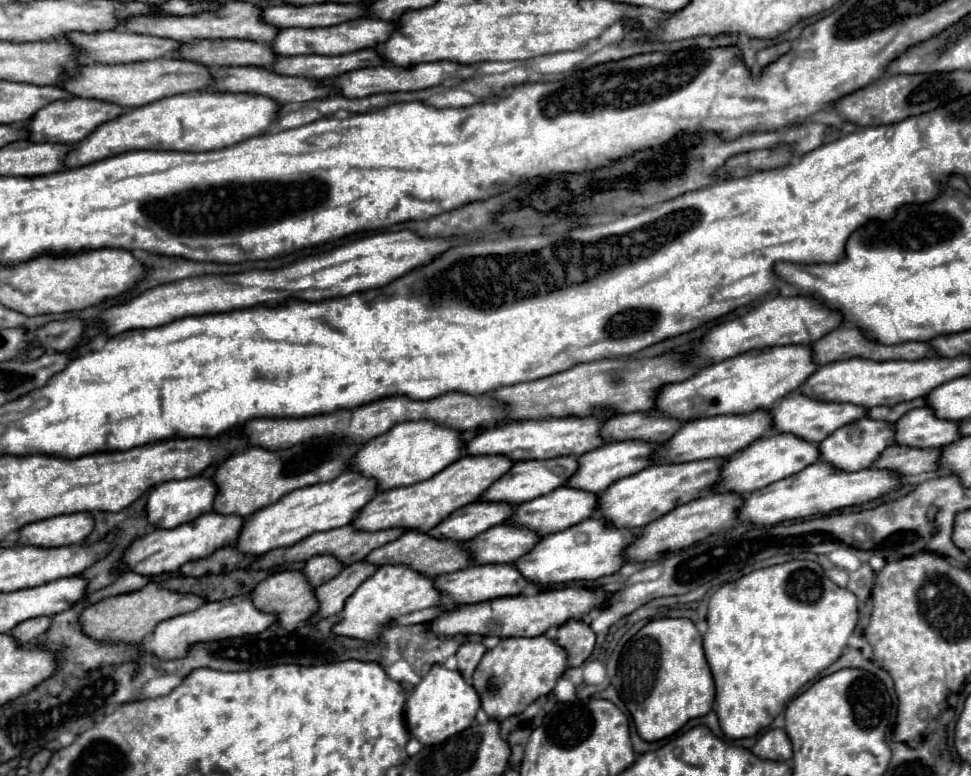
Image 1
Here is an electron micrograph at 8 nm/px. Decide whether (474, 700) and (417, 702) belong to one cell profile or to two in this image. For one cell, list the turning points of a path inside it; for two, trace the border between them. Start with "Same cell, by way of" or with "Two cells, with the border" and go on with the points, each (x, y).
Same cell, by way of (433, 703)

